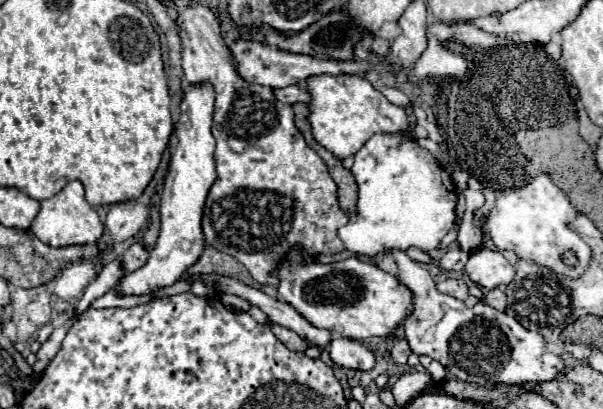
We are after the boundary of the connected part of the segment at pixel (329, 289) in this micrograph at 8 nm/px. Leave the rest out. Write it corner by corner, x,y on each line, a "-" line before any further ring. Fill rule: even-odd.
296,247
288,253
284,269
276,277
280,281
278,297
288,301
312,325
340,331
344,337
356,341
368,341
370,337
384,339
390,329
400,325
412,305
412,291
406,285
400,285
392,275
358,257
324,265
306,261
304,253

